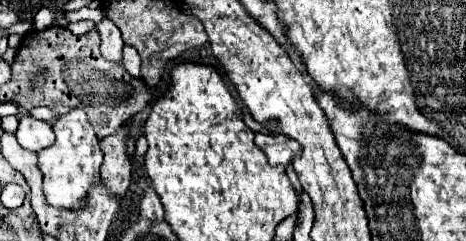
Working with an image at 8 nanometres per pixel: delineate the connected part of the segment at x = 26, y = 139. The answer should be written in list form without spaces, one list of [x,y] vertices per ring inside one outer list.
[[[22,115],[16,131],[16,139],[22,149],[42,151],[54,143],[54,131],[46,121],[34,119],[30,115]]]

